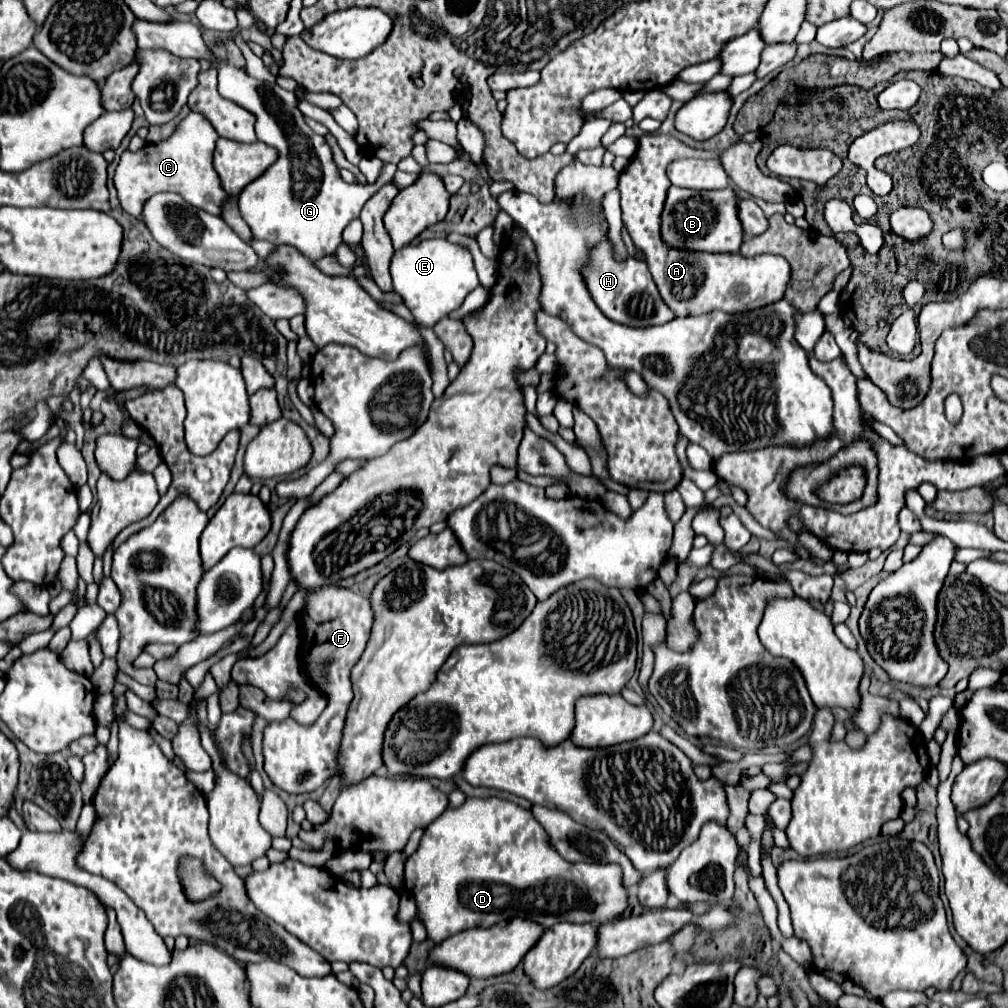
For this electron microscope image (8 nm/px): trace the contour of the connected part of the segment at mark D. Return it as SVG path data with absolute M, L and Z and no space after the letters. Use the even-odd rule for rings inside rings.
M468 797L460 807L448 807L438 819L434 819L426 827L418 849L406 861L404 883L412 891L420 919L434 943L464 929L492 927L514 917L536 921L542 927L552 927L560 921L604 923L618 917L628 905L618 865L570 863L562 859L532 811L498 797Z

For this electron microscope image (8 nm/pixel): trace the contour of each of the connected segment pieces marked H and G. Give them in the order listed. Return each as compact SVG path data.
M600 215L600 225L604 229L604 237L602 241L590 249L590 259L588 263L582 267L582 277L586 283L586 289L590 293L590 297L594 299L594 303L600 307L600 311L622 323L622 325L632 325L632 327L650 327L650 325L662 325L674 319L674 313L664 305L664 301L660 299L660 293L656 291L656 285L652 281L652 275L646 267L646 263L640 263L632 257L626 257L624 261L618 261L614 257L614 245L610 241L610 225L606 221L606 215Z
M222 63L218 67L218 93L252 111L256 115L256 137L278 151L278 159L272 167L248 183L238 197L240 213L250 225L254 237L266 239L274 245L294 245L312 261L336 253L344 243L344 227L360 217L364 203L382 185L392 181L397 165L384 163L378 181L372 185L348 185L338 173L324 137L314 135L302 121L302 113L296 107L296 95L292 91L262 83L246 75L244 69Z

